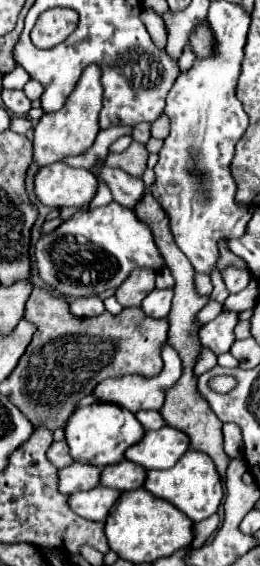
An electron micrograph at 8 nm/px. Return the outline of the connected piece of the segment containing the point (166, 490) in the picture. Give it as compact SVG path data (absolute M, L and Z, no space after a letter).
M188 450L186 456L182 456L182 460L178 460L178 464L174 464L174 468L148 470L144 488L148 492L152 492L154 496L174 504L192 522L200 522L200 520L216 514L216 510L222 502L222 496L224 496L224 486L222 486L218 472L216 472L214 462L204 452L194 452L194 450Z

